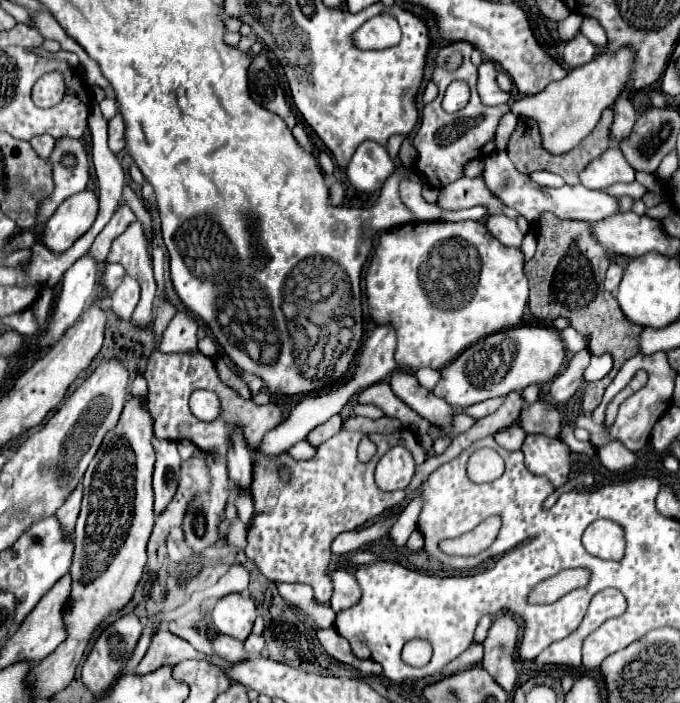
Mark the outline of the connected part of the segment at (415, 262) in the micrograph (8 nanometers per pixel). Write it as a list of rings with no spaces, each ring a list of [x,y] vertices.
[[[463,220],[463,222],[411,222],[411,224],[405,224],[405,226],[399,226],[399,228],[393,228],[393,230],[381,234],[379,246],[377,246],[375,256],[373,256],[369,270],[367,270],[367,300],[369,300],[369,310],[371,310],[373,320],[377,324],[389,322],[397,330],[397,350],[395,350],[397,372],[415,374],[419,368],[425,368],[425,366],[441,370],[443,366],[453,362],[461,352],[465,352],[477,340],[491,336],[495,332],[501,332],[501,330],[515,328],[523,322],[523,314],[525,314],[527,300],[529,300],[529,286],[527,286],[527,278],[523,274],[523,252],[519,248],[505,248],[503,244],[497,244],[497,240],[493,240],[493,236],[489,236],[489,230],[485,228],[483,222],[473,222],[473,220]]]

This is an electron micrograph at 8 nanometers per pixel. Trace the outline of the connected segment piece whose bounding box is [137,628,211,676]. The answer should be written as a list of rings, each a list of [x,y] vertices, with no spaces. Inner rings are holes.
[[[161,628],[153,636],[145,658],[139,662],[137,674],[143,676],[143,674],[149,674],[149,672],[155,672],[161,666],[175,668],[183,660],[199,660],[199,658],[205,660],[205,662],[211,662],[207,654],[195,650],[187,640],[171,634],[167,628]]]

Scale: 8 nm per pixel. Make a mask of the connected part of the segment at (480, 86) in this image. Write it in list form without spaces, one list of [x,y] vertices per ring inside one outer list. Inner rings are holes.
[[[485,60],[481,66],[479,66],[479,78],[477,78],[477,92],[481,96],[481,102],[487,104],[487,106],[497,106],[497,104],[505,104],[509,102],[511,94],[505,92],[499,88],[497,80],[497,70],[495,70],[495,64]]]

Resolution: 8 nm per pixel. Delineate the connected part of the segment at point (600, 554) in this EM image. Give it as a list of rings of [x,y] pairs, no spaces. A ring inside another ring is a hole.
[[[595,520],[583,534],[583,546],[597,558],[621,560],[625,552],[623,530],[611,520]]]

